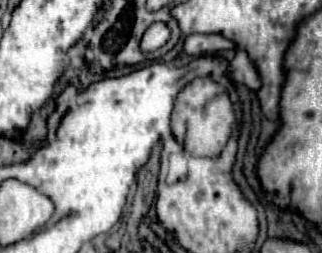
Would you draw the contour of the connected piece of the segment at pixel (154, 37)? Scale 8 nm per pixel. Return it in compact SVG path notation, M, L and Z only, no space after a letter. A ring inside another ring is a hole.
M155 22L155 24L151 24L151 26L145 30L145 34L143 34L143 38L141 38L141 50L143 50L143 52L153 52L153 50L157 50L157 48L161 48L161 46L169 40L169 36L171 36L169 26L167 26L165 22Z

